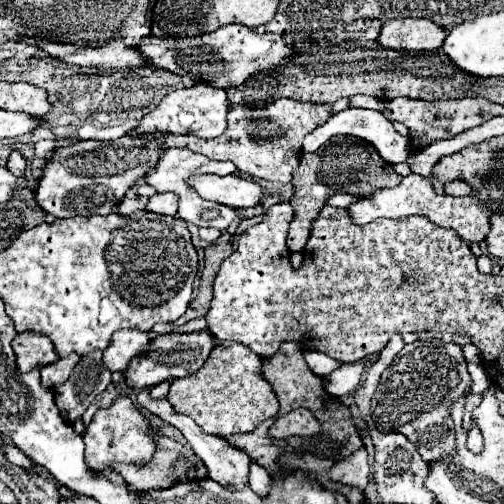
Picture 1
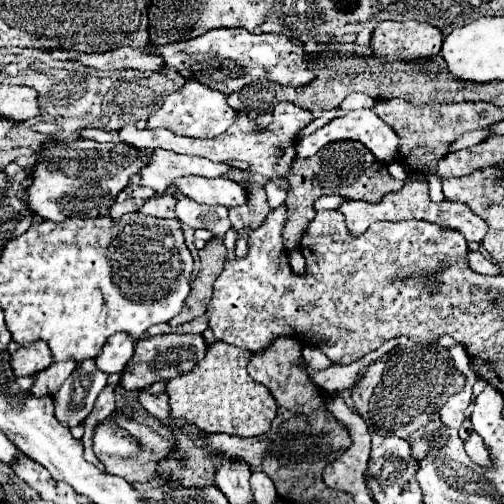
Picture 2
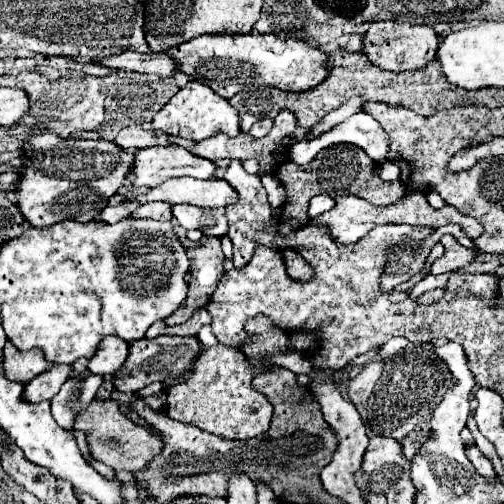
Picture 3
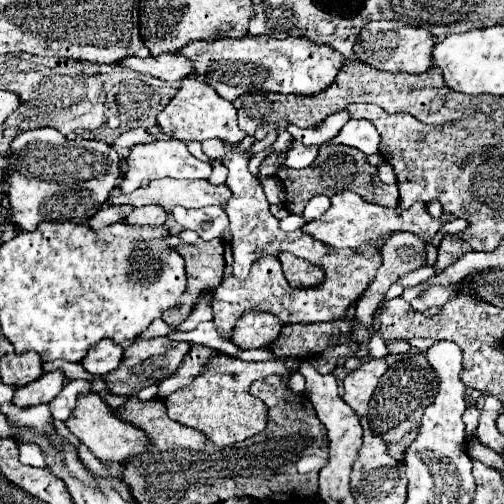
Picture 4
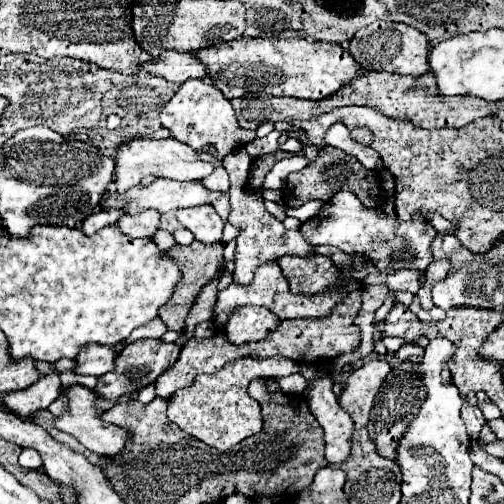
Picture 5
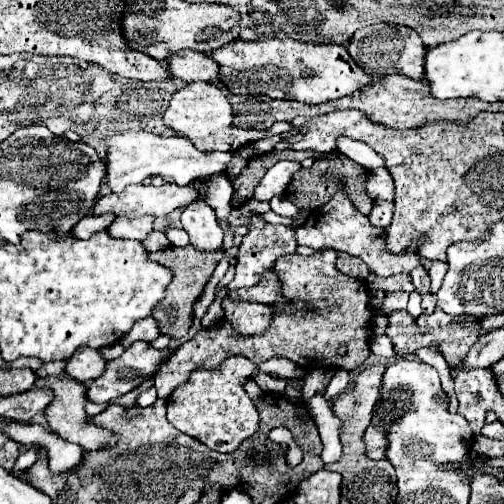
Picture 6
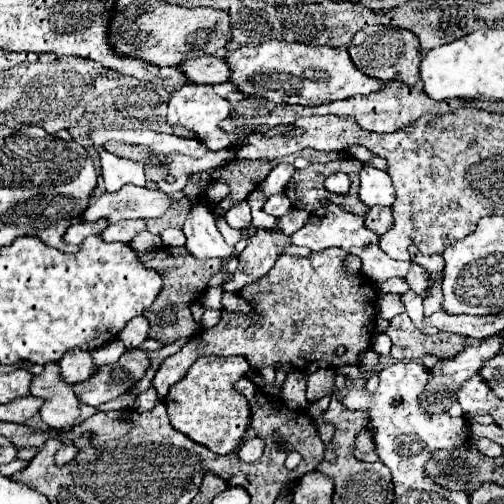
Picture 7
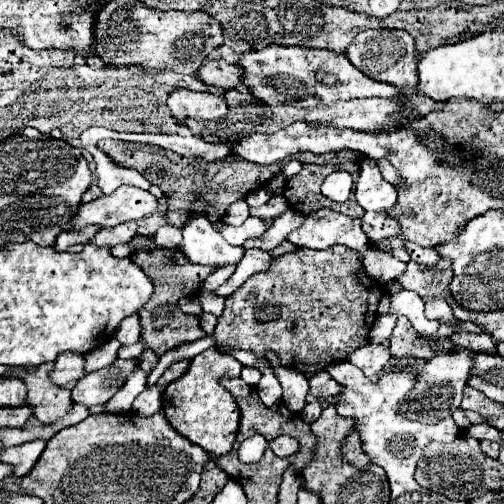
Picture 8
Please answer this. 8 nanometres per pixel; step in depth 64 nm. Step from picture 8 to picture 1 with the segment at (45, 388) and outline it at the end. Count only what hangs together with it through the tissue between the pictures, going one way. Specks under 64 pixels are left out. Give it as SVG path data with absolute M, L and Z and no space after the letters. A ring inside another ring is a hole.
M156 432L150 434L156 444L156 452L150 462L146 464L112 464L112 470L118 472L130 488L166 488L174 484L174 478L170 478L172 464L178 460L182 444L174 442L166 436L160 436Z

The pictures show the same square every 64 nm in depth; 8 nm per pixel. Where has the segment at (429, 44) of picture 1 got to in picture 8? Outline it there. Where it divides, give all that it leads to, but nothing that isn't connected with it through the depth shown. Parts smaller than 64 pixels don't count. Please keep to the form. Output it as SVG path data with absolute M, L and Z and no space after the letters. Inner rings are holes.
M386 28L364 30L348 46L346 56L360 72L364 72L372 80L398 86L402 90L416 88L416 58L418 58L418 54L414 52L412 36L404 30L386 30Z

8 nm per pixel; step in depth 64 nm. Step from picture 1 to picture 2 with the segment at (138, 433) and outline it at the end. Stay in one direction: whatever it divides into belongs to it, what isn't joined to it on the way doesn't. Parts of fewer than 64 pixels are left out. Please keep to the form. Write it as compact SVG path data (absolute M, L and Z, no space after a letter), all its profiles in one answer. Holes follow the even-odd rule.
M108 420L96 424L92 440L94 440L94 454L130 456L140 450L136 440L130 440L130 436L124 434L124 430L114 428L114 424L108 424Z

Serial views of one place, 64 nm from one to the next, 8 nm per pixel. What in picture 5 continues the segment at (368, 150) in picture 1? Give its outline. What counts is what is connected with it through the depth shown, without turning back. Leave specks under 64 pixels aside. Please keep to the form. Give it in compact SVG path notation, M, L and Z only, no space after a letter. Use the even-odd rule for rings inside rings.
M328 146L328 148L318 152L316 160L312 164L308 164L308 168L288 176L282 198L290 206L302 206L310 200L328 202L338 190L348 190L348 192L356 194L356 198L364 204L364 208L378 208L384 200L388 200L386 194L380 192L378 186L380 186L380 180L378 180L378 174L374 170L364 168L354 156L342 152L340 148Z

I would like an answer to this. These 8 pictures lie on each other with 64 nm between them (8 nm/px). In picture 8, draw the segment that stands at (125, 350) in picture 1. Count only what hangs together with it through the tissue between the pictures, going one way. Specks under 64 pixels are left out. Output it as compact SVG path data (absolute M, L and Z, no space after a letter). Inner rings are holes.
M64 352L54 360L54 370L50 372L50 380L54 384L66 386L70 380L84 376L84 358L72 352Z

